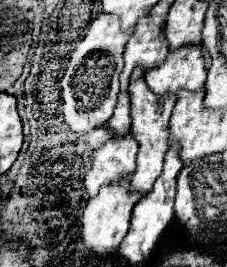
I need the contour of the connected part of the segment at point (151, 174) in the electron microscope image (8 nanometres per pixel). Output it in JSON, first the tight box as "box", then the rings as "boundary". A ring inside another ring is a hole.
{"box":[129,66,175,194],"boundary":[[[137,66],[131,74],[131,84],[129,84],[129,94],[131,94],[131,130],[135,134],[135,140],[139,142],[139,154],[137,154],[137,170],[133,174],[131,180],[131,190],[137,190],[143,194],[147,194],[147,190],[151,190],[153,182],[157,180],[157,176],[163,170],[163,160],[165,160],[165,152],[169,148],[169,118],[175,106],[175,94],[165,94],[165,96],[157,96],[151,90],[147,90],[145,84],[145,72],[141,66]]]}

